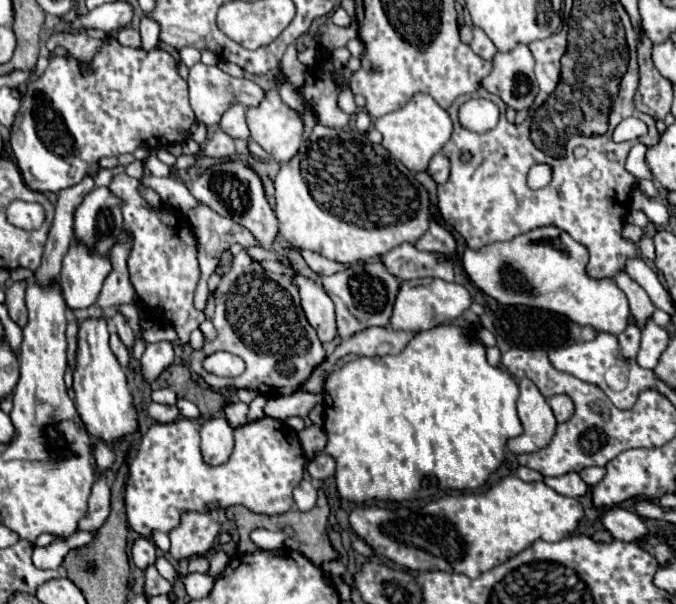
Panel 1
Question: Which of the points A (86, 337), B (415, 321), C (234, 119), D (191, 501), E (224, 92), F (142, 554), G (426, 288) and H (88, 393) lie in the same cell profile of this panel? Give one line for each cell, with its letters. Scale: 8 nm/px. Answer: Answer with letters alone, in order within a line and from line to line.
A H
B G
C
D
E
F

